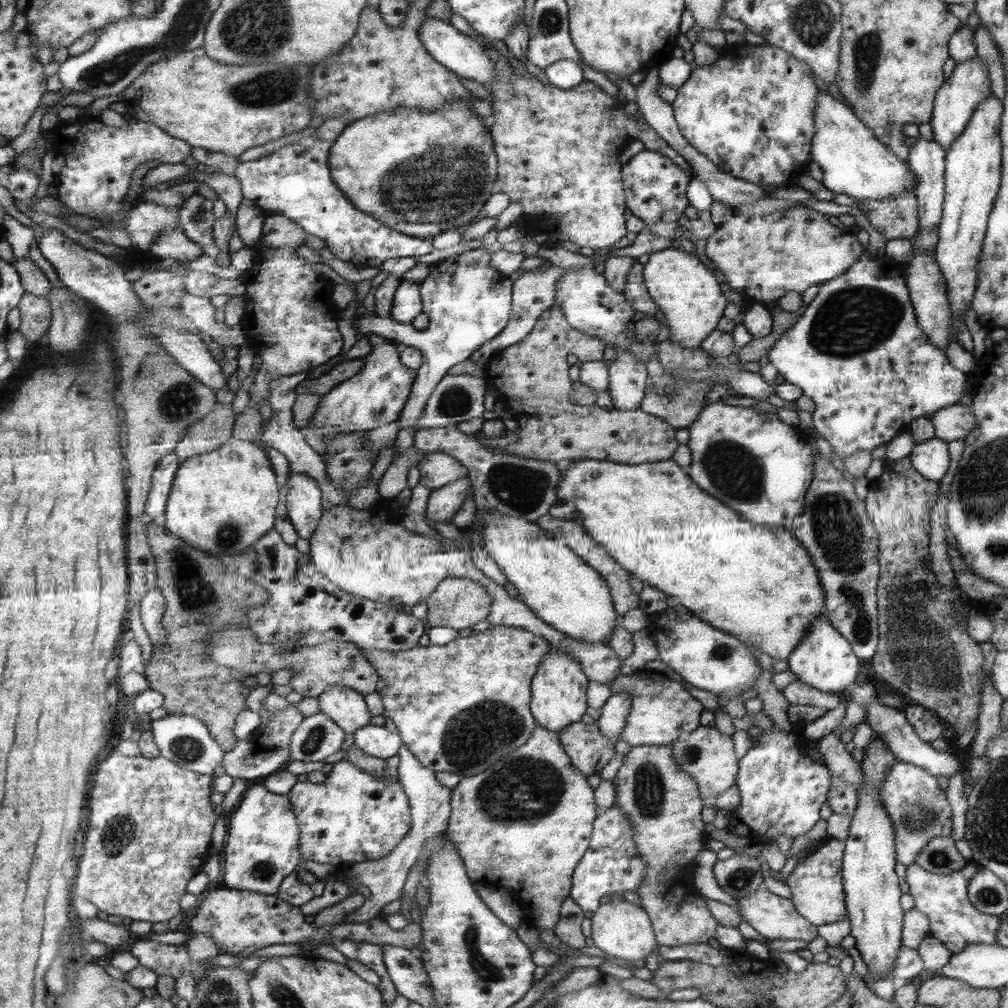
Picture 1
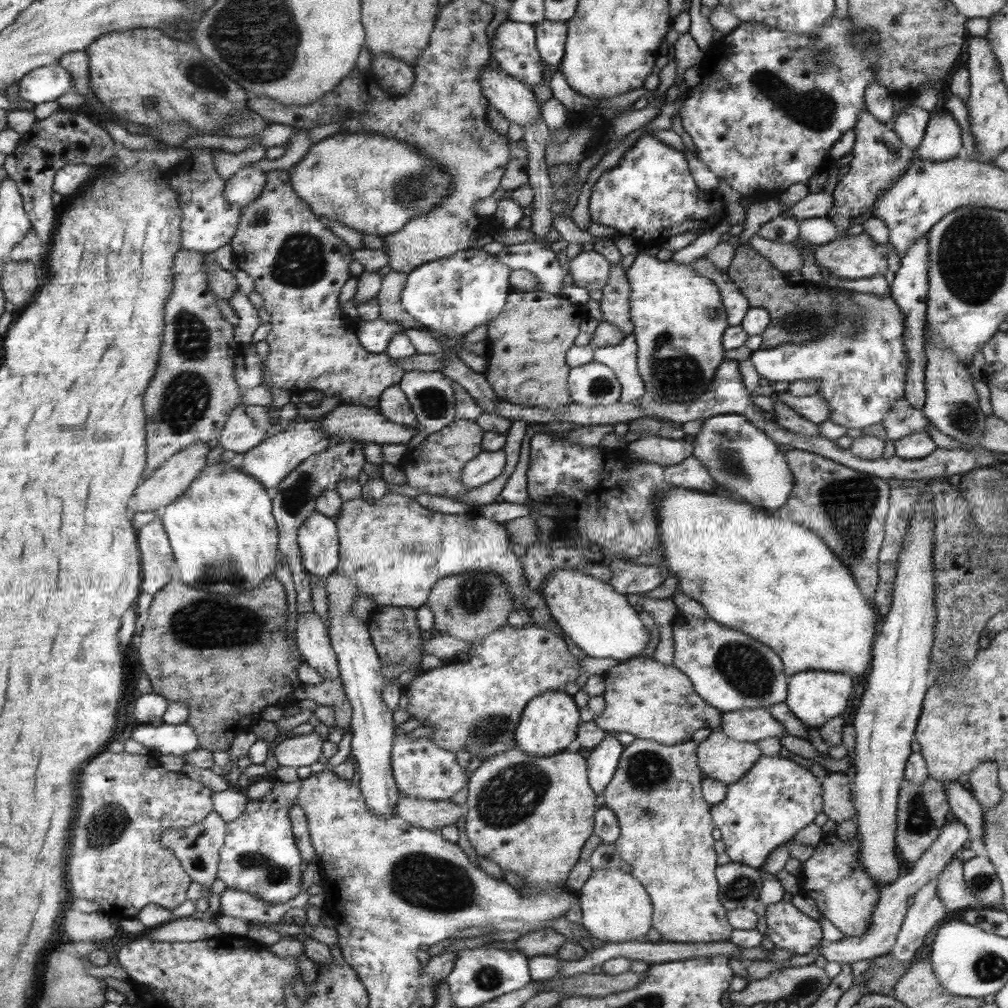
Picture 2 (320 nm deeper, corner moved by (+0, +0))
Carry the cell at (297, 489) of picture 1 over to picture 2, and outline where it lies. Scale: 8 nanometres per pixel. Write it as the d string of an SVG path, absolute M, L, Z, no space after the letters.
M314 510L298 528L296 541L303 570L311 576L330 575L338 566L338 533L334 521Z

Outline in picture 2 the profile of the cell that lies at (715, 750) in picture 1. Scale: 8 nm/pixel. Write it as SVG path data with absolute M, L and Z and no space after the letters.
M716 729L698 744L698 765L704 775L730 785L758 762L759 754L755 743L731 740Z

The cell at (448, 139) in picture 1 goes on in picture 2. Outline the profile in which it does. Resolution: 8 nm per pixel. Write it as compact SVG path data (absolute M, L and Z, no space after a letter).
M337 132L324 139L321 139L317 143L313 143L310 149L306 152L303 158L299 159L298 163L295 163L289 170L290 173L290 185L297 193L299 197L310 207L310 211L316 215L320 220L326 218L327 220L333 220L346 226L347 228L355 229L355 232L362 232L363 235L390 235L391 233L398 232L398 230L404 226L404 224L414 216L427 212L432 209L446 194L448 186L450 185L450 178L448 174L438 167L438 164L430 158L423 156L418 150L415 150L410 144L405 142L399 142L396 138L387 138L382 133L377 132L364 132L361 133L349 133L349 132Z

